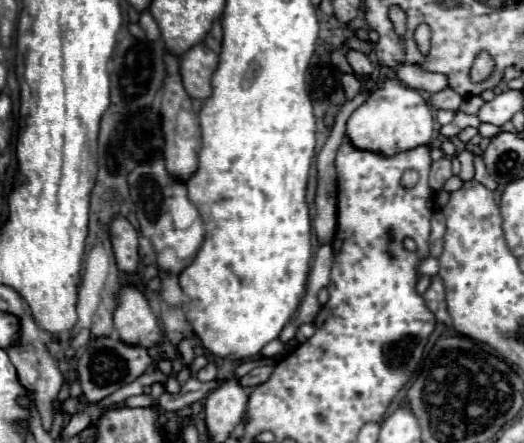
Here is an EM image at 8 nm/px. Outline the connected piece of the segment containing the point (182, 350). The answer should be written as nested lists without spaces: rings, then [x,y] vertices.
[[[184,339],[180,345],[178,345],[178,353],[180,353],[180,359],[182,359],[182,367],[188,367],[194,359],[194,351],[192,351],[192,341],[190,339]]]

